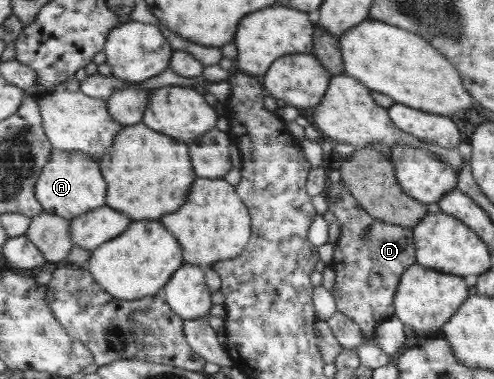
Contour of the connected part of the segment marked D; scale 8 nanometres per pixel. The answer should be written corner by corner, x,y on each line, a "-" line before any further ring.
329,182
327,191
324,193
327,200
328,210
335,213
341,223
341,234
335,243
333,259
330,263
331,269
335,271
335,284
331,288
331,294
335,297
335,304
339,312
345,313
347,317
355,321
363,331
365,340
374,340
376,330
383,320
393,317
394,297
397,296
398,285
401,284
402,275
417,262
417,247
414,245
414,230
410,227
383,222
371,215
349,190
338,182

